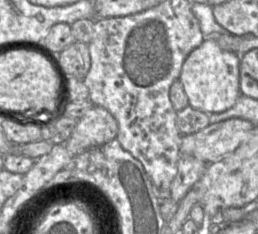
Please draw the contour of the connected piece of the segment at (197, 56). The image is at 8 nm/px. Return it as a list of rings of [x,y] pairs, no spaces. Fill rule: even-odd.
[[[207,37],[185,59],[178,80],[182,83],[189,106],[207,114],[224,112],[236,103],[240,92],[240,58],[223,50],[215,37]]]

